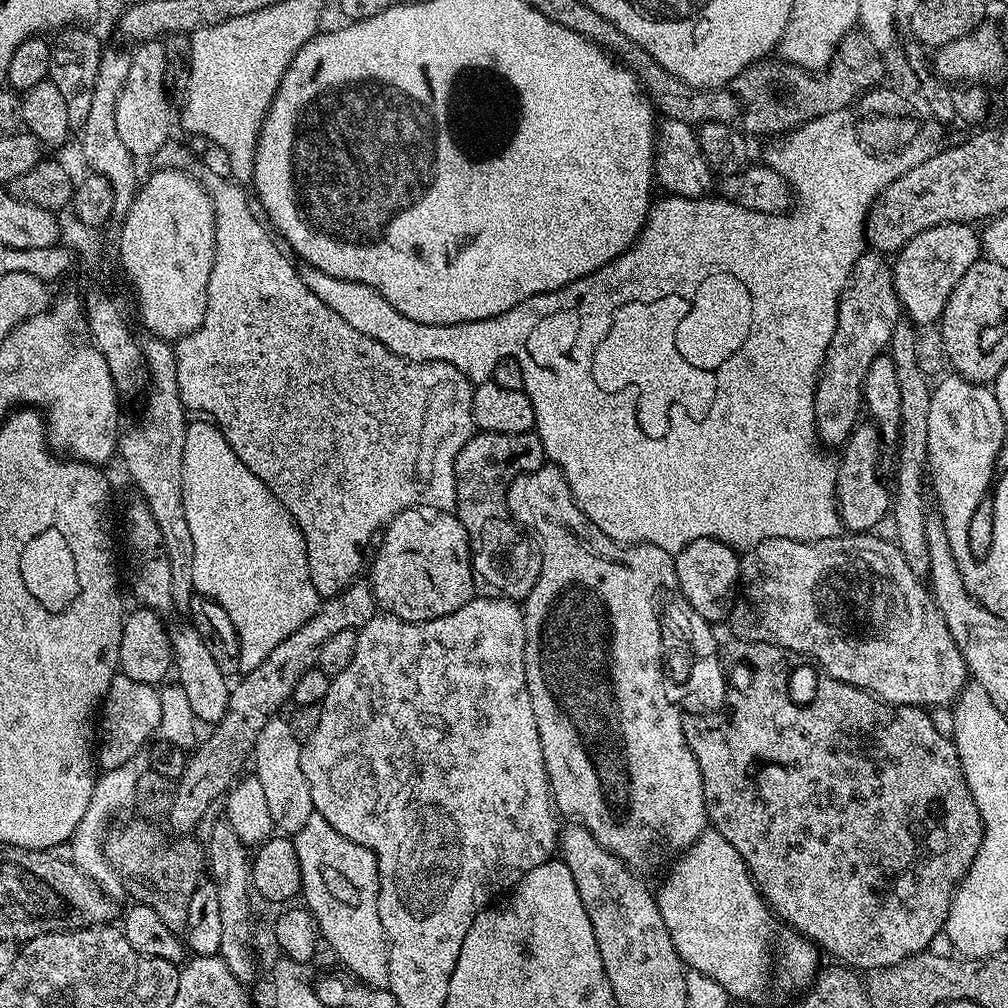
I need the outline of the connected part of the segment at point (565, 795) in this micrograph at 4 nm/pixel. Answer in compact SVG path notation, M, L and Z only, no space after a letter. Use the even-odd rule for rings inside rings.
M546 462L538 470L529 472L527 476L517 476L515 482L508 488L508 509L512 519L517 524L527 529L529 533L534 534L542 554L542 570L540 571L538 582L534 582L534 590L530 590L528 597L522 601L524 625L526 626L526 650L524 653L526 654L526 682L530 690L530 702L534 706L534 722L538 722L538 738L542 742L542 758L548 771L548 787L552 794L555 811L561 817L569 816L567 818L569 821L581 824L586 830L590 830L590 834L594 834L594 838L598 838L598 842L603 848L613 852L629 868L641 870L640 868L662 867L661 869L663 869L665 866L671 865L677 858L683 856L687 852L688 847L706 831L709 823L706 802L704 801L704 787L702 786L702 770L698 770L698 758L694 758L694 754L686 742L684 720L676 720L676 708L672 708L672 704L668 704L668 692L664 692L664 680L660 680L660 648L656 648L656 636L660 636L660 624L701 624L704 620L696 613L694 606L690 606L690 602L686 602L686 598L678 586L678 574L676 573L676 562L673 553L662 550L653 544L620 544L616 540L611 540L606 534L602 534L602 530L598 530L598 526L594 526L594 522L590 522L590 518L586 518L584 511L576 505L576 500L572 497L572 491L562 474L562 470L556 467L555 464Z

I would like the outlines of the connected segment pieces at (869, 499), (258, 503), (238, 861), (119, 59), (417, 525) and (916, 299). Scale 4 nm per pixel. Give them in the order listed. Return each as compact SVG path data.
M857 423L848 440L839 449L836 465L836 509L840 511L841 525L852 534L868 534L880 519L890 512L890 488L880 477L880 444L882 437L875 424Z
M208 418L193 419L186 430L186 446L182 446L182 502L186 510L186 526L190 526L190 538L194 542L193 589L199 595L209 596L211 600L218 602L218 606L222 606L222 610L226 610L226 614L230 614L230 622L234 622L234 630L240 639L240 672L246 673L254 670L254 666L258 666L258 662L262 662L262 658L266 658L266 654L270 654L270 650L274 650L274 646L278 646L290 634L294 634L294 630L298 630L322 607L322 597L314 590L314 582L310 578L308 551L302 530L282 506L282 502L278 502L274 493L252 473L246 466L246 462L242 462L242 458L238 458L238 454L234 454L230 442L226 442L220 427Z
M220 822L212 828L206 840L206 868L210 873L211 883L218 889L218 907L222 917L222 946L218 953L221 960L230 966L230 974L238 978L241 984L251 985L256 976L256 960L252 957L252 924L248 919L252 916L252 861L249 849L234 834L228 823Z
M105 51L98 66L98 82L94 82L94 99L90 102L90 114L79 133L80 152L89 164L91 171L97 176L106 178L112 187L116 204L127 206L131 204L138 191L136 180L137 161L126 150L122 137L118 135L118 122L114 122L114 114L118 110L118 98L122 94L122 86L126 86L126 78L130 75L131 55L123 56L120 52Z
M407 508L387 524L383 536L376 557L370 560L370 587L385 613L400 620L433 620L466 606L474 598L468 535L451 511Z
M944 223L907 241L893 263L896 296L905 315L917 325L939 321L958 279L982 256L982 238L973 225Z

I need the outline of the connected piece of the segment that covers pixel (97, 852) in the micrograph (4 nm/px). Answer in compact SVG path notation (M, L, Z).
M132 754L129 760L113 763L112 767L101 771L96 776L96 785L90 794L90 806L86 806L86 814L82 814L82 822L74 830L70 847L70 859L79 871L86 873L91 880L95 880L97 885L109 898L124 896L126 889L124 881L118 878L118 874L108 865L108 860L104 856L104 842L110 831L108 823L112 820L115 812L120 812L124 807L129 807L134 798L134 786L138 786L138 778L142 778L144 772L149 771L150 760L147 755Z

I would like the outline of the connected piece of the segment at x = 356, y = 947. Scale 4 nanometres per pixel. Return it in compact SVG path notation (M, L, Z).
M315 810L306 818L306 826L294 834L298 863L301 867L301 888L303 903L312 913L316 921L319 935L332 947L332 952L353 972L359 983L368 985L369 988L387 989L390 978L390 962L388 961L388 939L382 930L382 918L378 918L378 866L376 856L372 849L362 846L358 842L350 842L322 814Z

